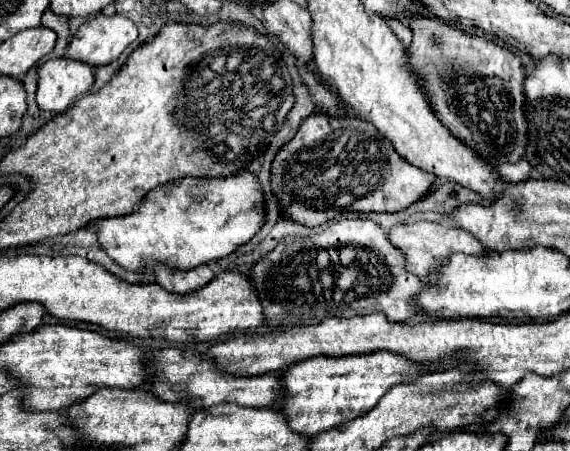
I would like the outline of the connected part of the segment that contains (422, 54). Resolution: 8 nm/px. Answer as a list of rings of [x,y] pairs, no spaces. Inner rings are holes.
[[[413,18],[411,66],[421,76],[437,118],[463,144],[487,160],[515,164],[525,156],[527,118],[523,80],[527,72],[521,58],[483,38],[461,34],[435,18]]]

